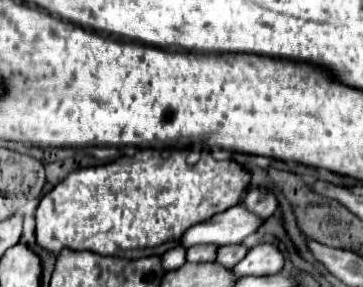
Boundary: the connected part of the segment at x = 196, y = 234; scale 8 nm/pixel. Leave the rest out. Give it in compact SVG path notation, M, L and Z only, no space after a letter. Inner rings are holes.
M234 205L222 213L216 213L214 217L192 225L180 239L182 247L192 245L228 245L228 243L240 243L244 237L252 235L262 225L260 219L254 219L242 205Z

